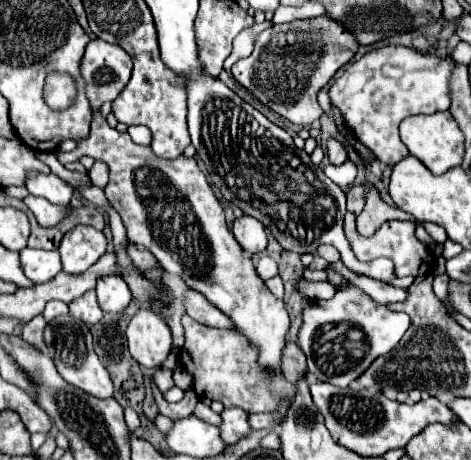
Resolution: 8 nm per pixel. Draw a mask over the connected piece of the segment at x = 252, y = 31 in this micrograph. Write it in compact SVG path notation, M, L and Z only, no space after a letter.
M265 20L260 24L255 23L251 28L243 30L233 42L231 54L227 57L223 64L224 70L230 70L233 64L240 58L248 57L253 51L256 36L272 25L271 21Z

